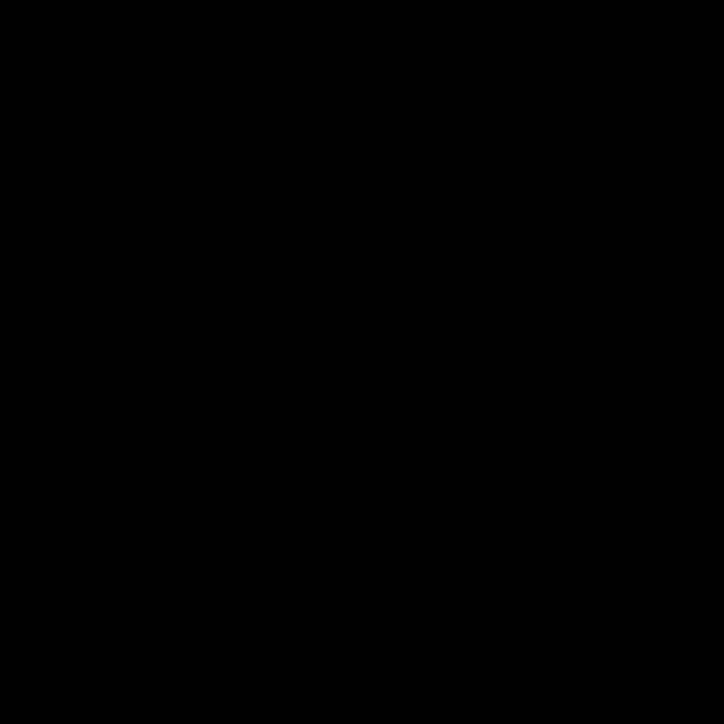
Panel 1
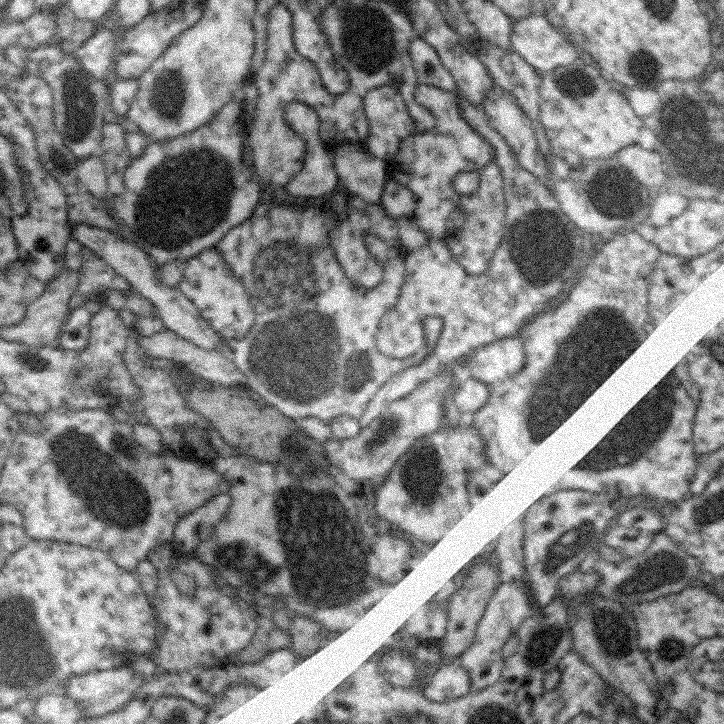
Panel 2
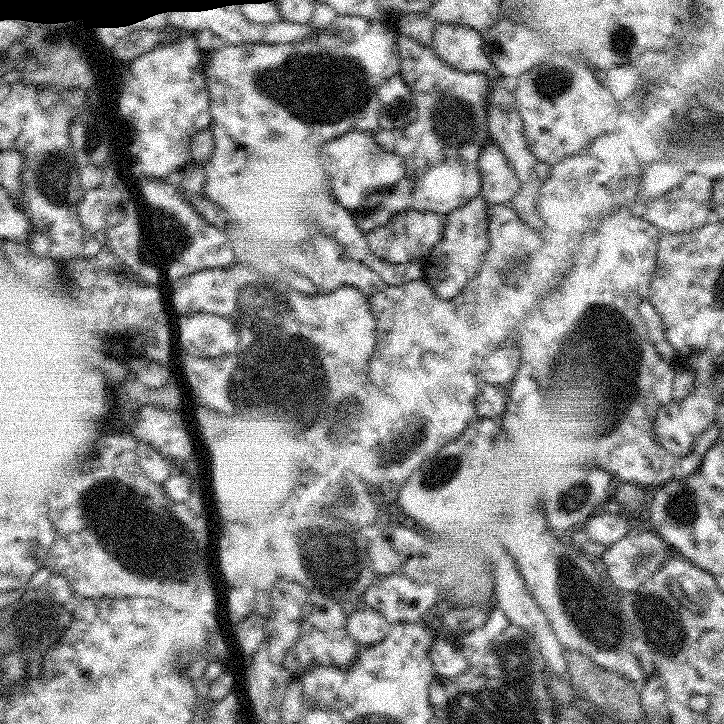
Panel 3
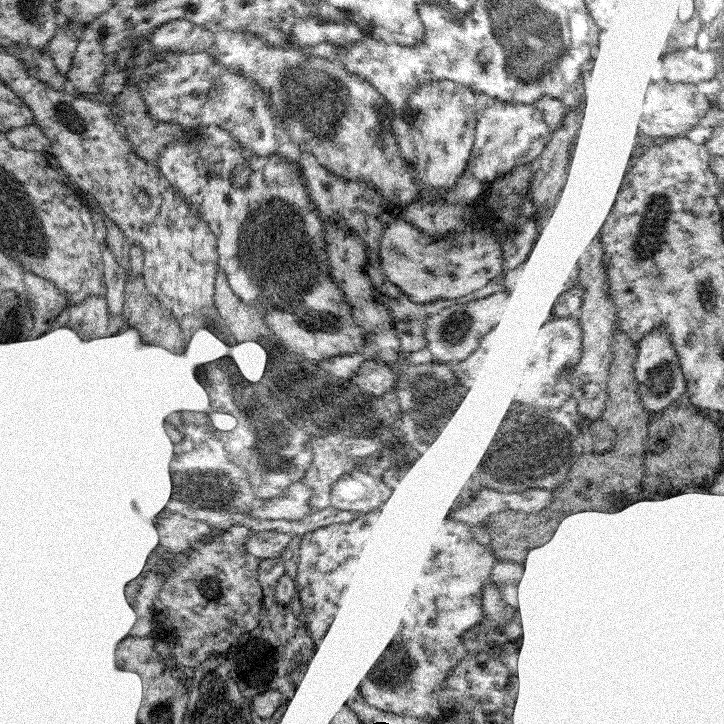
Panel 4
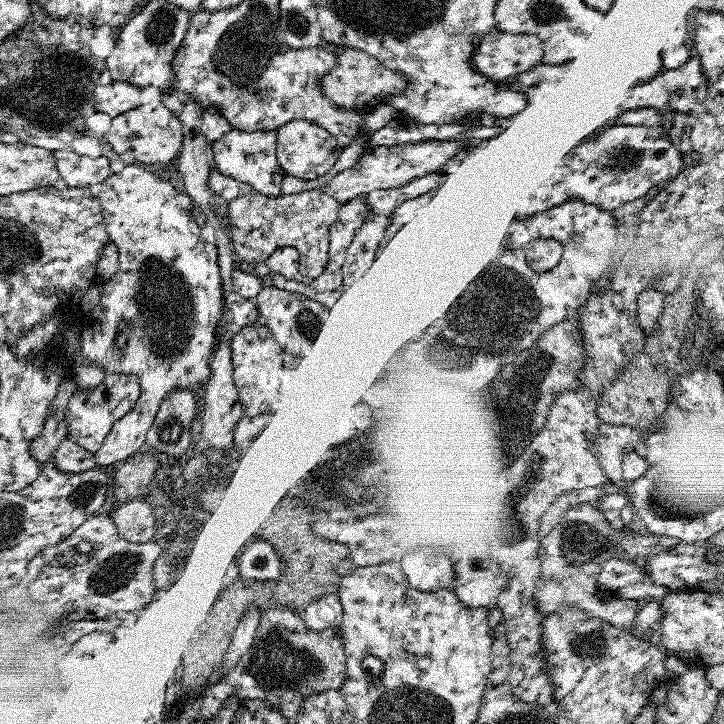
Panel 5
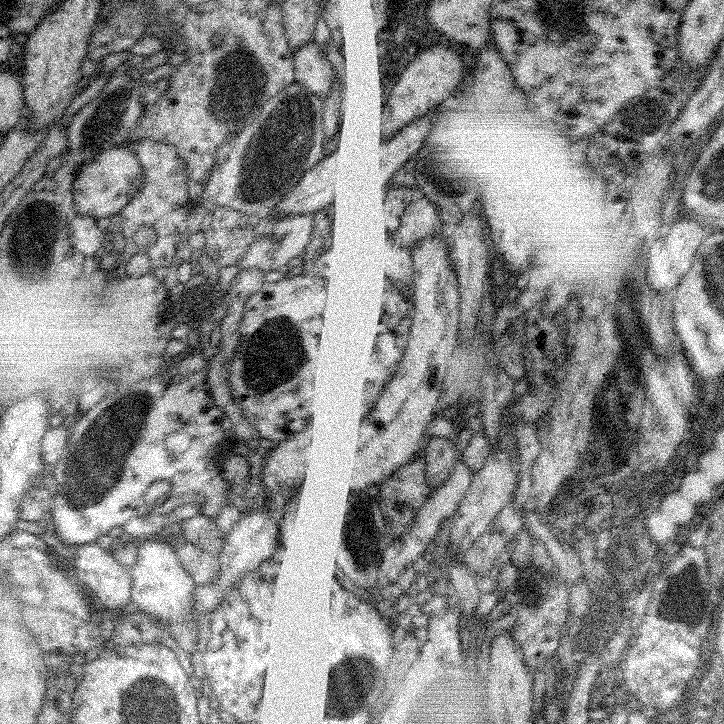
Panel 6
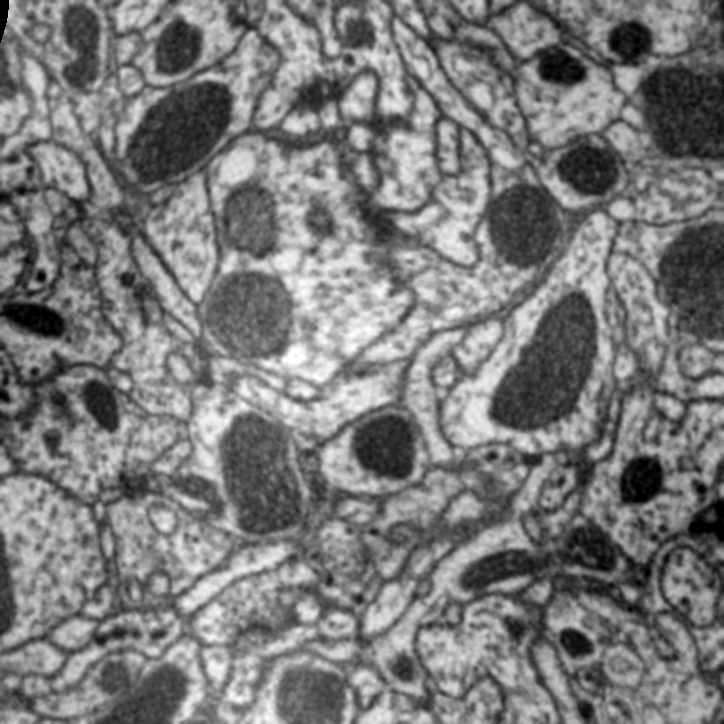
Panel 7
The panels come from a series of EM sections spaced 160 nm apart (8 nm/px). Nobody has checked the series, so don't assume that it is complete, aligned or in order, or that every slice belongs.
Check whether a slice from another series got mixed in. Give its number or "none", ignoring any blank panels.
6

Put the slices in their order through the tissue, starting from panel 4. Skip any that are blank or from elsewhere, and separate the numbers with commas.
4, 5, 3, 2, 7

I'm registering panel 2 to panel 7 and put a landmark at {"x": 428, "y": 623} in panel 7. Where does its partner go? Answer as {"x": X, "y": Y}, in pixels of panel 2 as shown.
{"x": 516, "y": 686}

